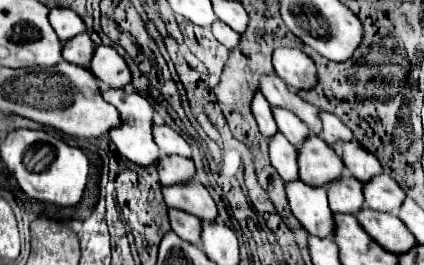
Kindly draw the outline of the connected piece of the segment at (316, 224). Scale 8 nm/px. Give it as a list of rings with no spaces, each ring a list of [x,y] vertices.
[[[296,179],[296,181],[286,181],[284,191],[292,215],[310,235],[330,237],[334,233],[334,219],[326,201],[324,187],[312,187]]]

